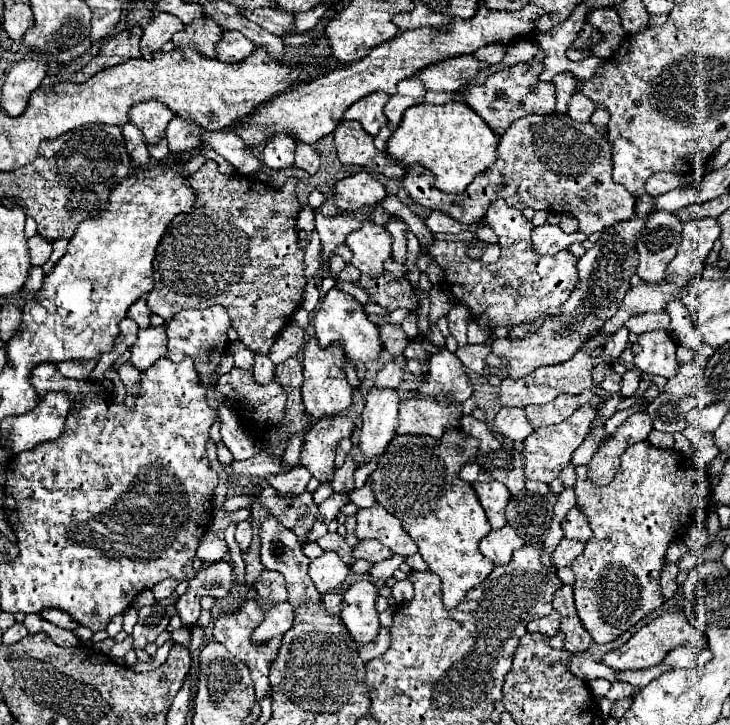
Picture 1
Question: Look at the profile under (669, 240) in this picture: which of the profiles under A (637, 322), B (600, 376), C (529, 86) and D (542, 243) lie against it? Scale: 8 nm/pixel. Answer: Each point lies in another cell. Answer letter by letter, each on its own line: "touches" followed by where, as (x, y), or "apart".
A: apart
B: apart
C: apart
D: apart

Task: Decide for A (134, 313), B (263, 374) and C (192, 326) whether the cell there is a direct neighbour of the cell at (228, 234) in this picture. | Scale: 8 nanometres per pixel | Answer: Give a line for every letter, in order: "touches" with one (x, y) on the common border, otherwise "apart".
A: touches (147, 305)
B: touches (261, 353)
C: touches (204, 308)

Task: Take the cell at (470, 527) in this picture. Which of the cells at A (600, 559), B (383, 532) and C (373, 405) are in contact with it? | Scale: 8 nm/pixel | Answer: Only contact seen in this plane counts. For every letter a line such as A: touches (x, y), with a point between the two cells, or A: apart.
A: apart
B: touches (400, 523)
C: touches (385, 447)

